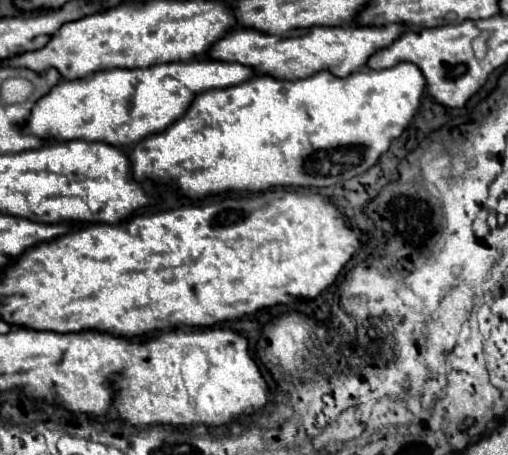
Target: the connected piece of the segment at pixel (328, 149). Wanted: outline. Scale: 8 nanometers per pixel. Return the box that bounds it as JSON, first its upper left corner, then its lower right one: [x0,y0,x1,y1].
[131,62,425,200]

